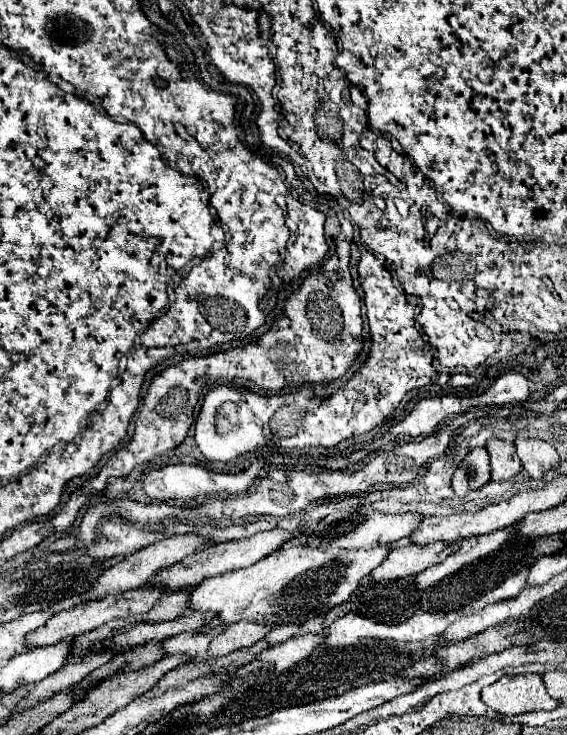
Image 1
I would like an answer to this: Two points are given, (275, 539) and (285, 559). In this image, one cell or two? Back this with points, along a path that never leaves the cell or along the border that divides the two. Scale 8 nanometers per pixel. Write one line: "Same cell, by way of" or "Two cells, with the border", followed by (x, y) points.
Two cells, with the border (246, 568), (262, 561), (266, 556), (272, 556), (275, 551), (281, 550), (281, 547), (286, 546), (288, 542), (292, 542), (292, 540), (300, 536)

